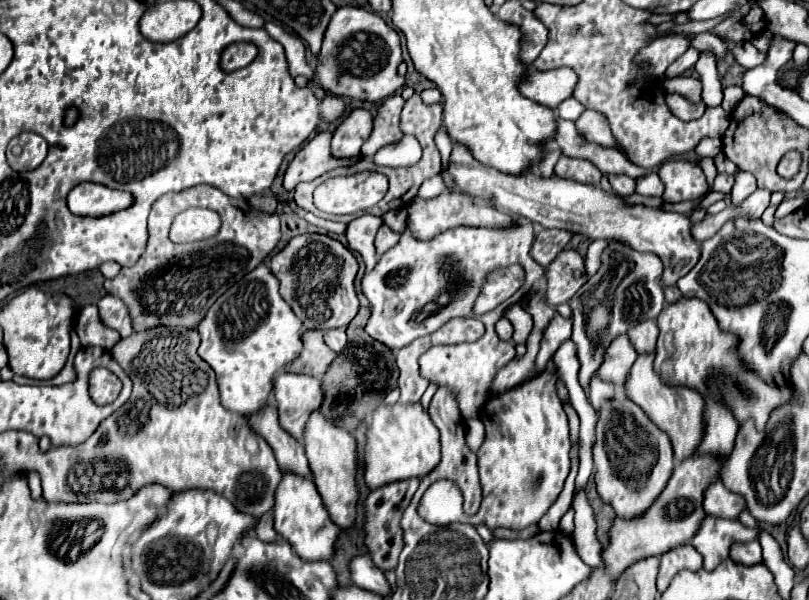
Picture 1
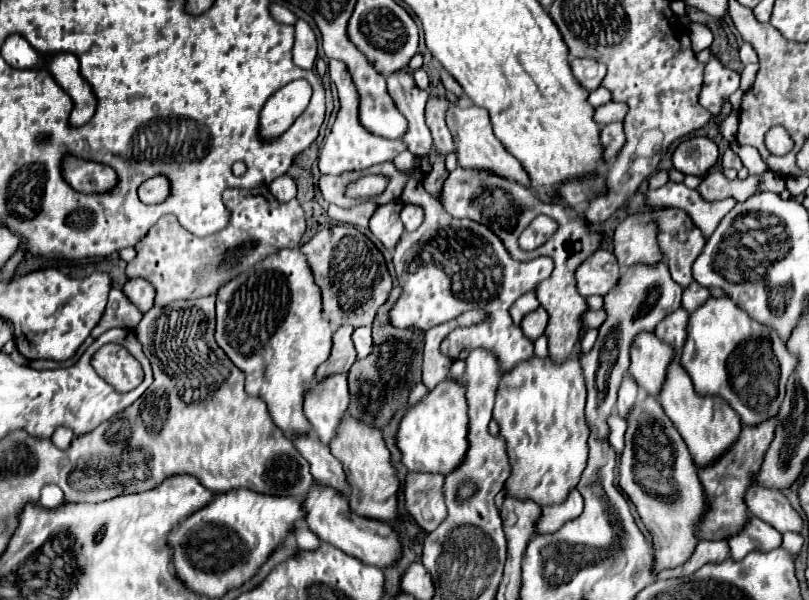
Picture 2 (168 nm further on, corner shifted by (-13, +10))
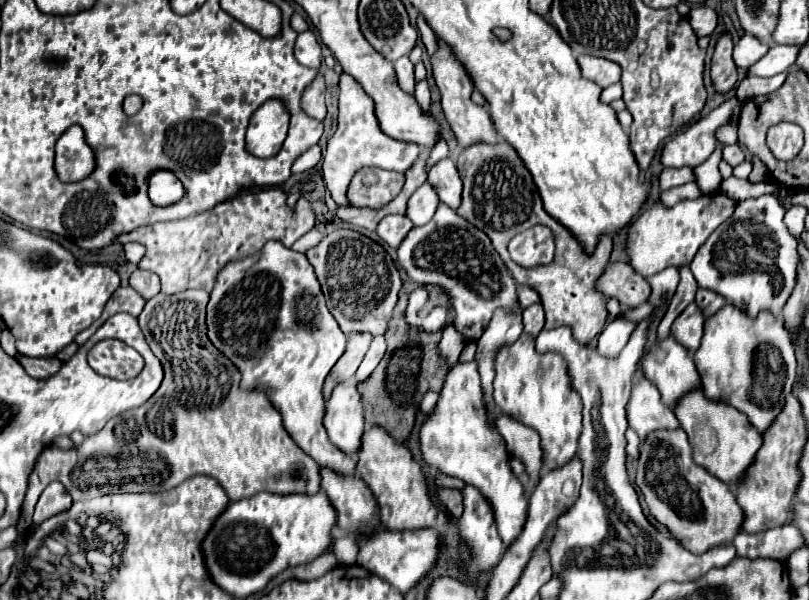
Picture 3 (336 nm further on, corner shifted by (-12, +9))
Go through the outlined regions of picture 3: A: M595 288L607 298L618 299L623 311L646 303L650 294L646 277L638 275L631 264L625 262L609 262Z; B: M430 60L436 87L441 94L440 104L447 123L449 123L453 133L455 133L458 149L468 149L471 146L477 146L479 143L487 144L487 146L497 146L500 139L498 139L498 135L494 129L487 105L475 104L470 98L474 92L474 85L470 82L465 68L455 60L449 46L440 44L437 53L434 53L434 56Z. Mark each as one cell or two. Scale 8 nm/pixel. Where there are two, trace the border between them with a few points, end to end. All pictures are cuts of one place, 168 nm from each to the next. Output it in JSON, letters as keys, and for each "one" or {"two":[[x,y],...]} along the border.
{"A":"one","B":"one"}

